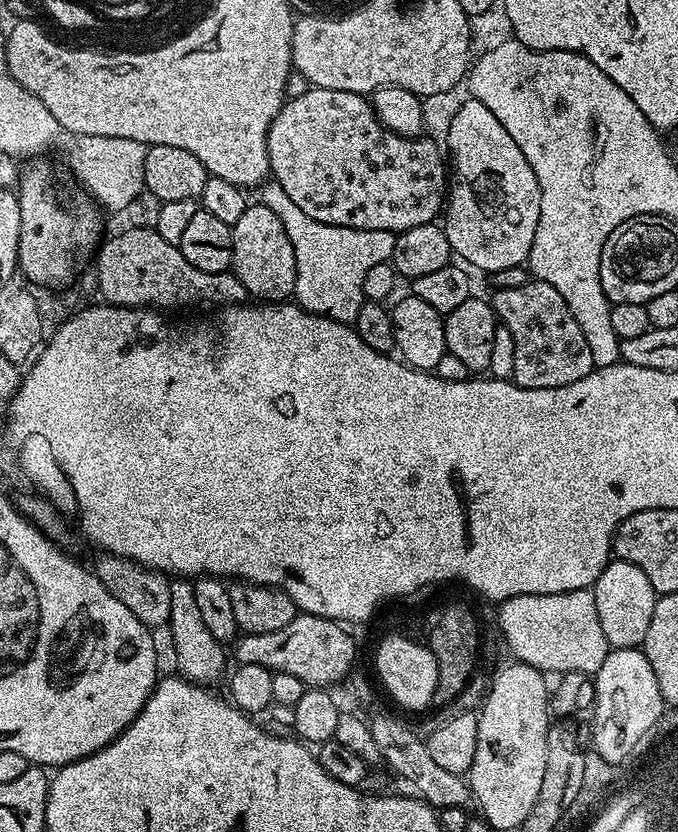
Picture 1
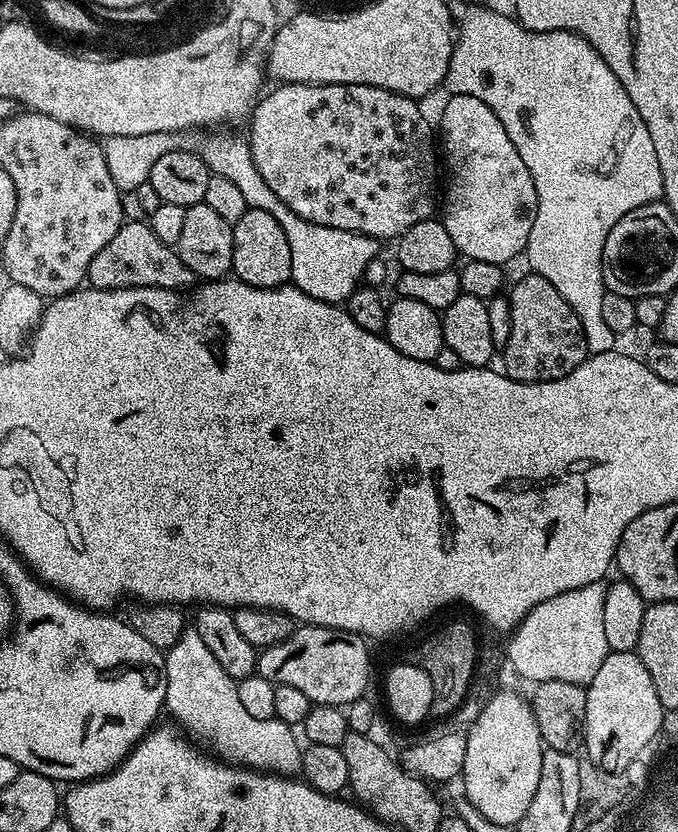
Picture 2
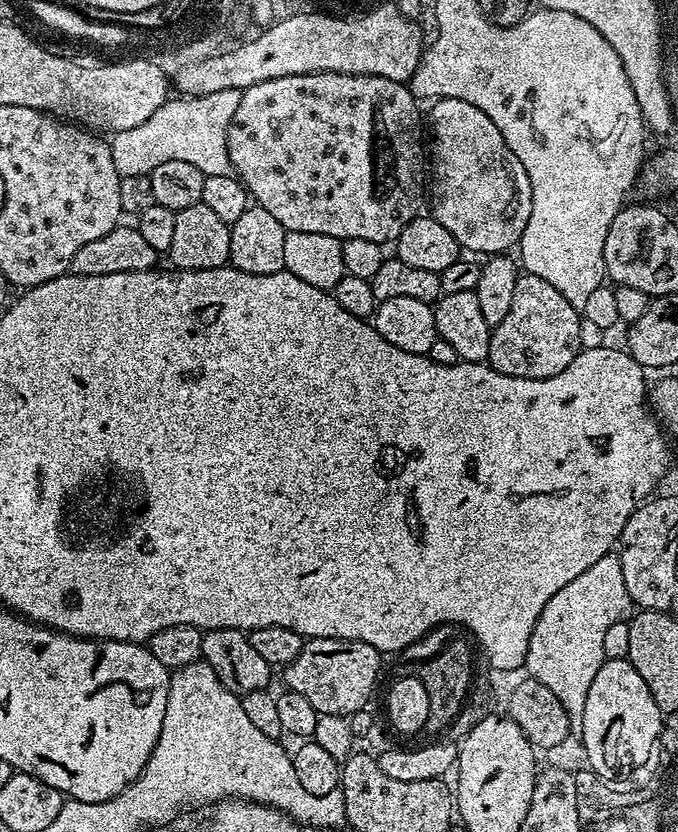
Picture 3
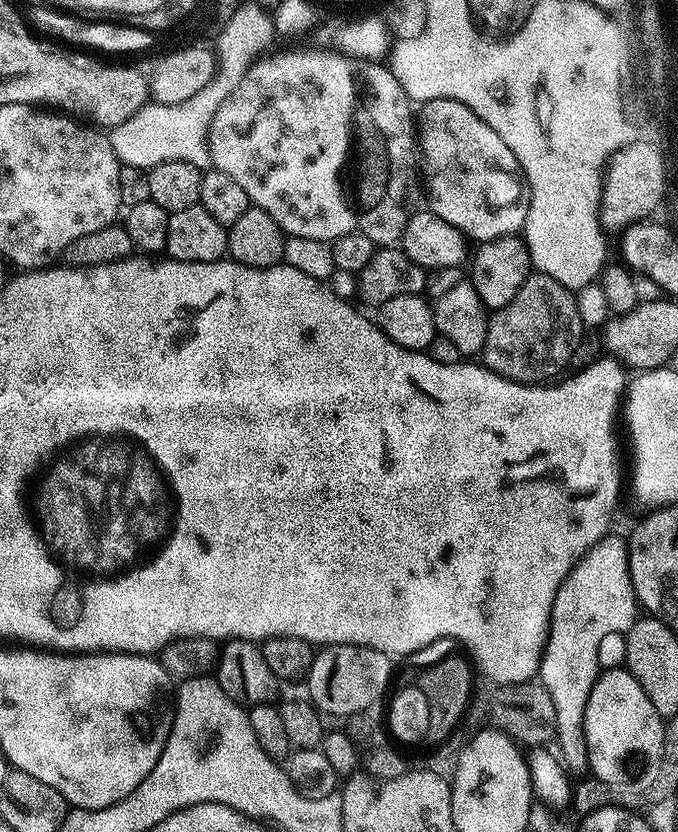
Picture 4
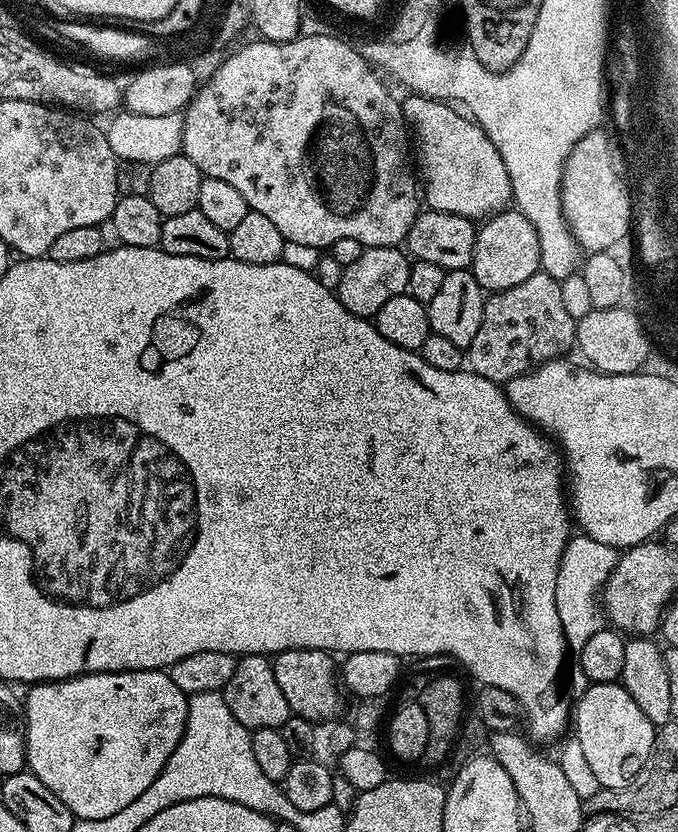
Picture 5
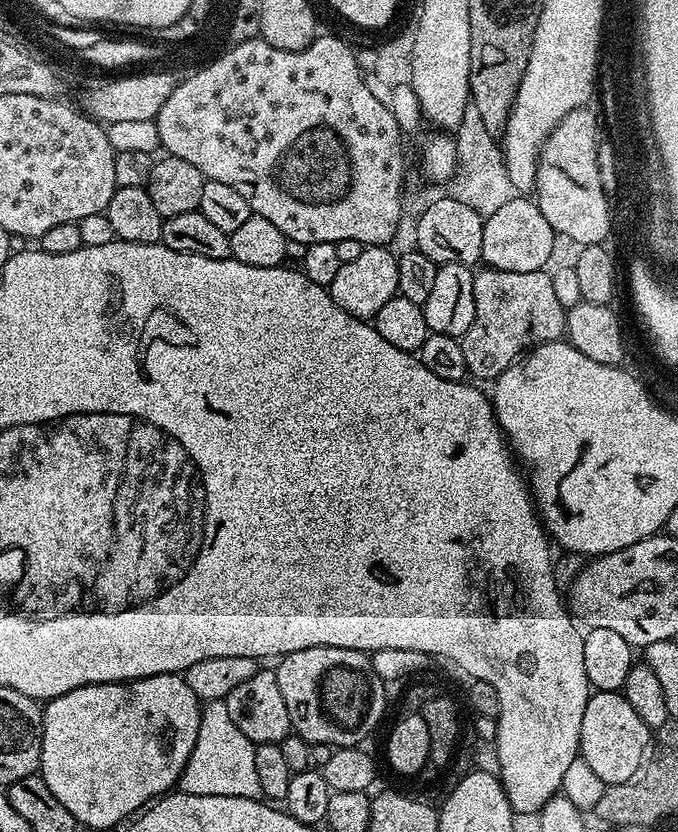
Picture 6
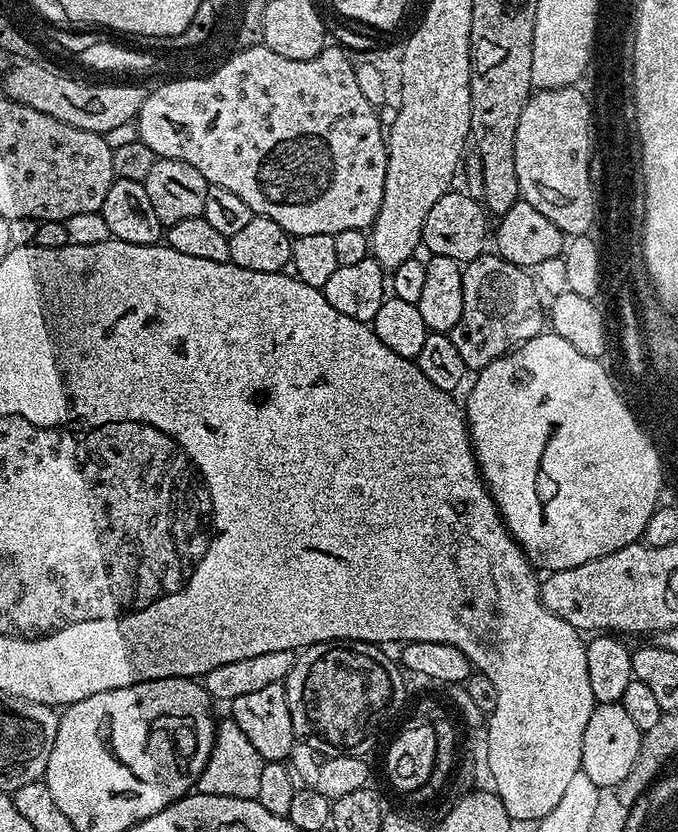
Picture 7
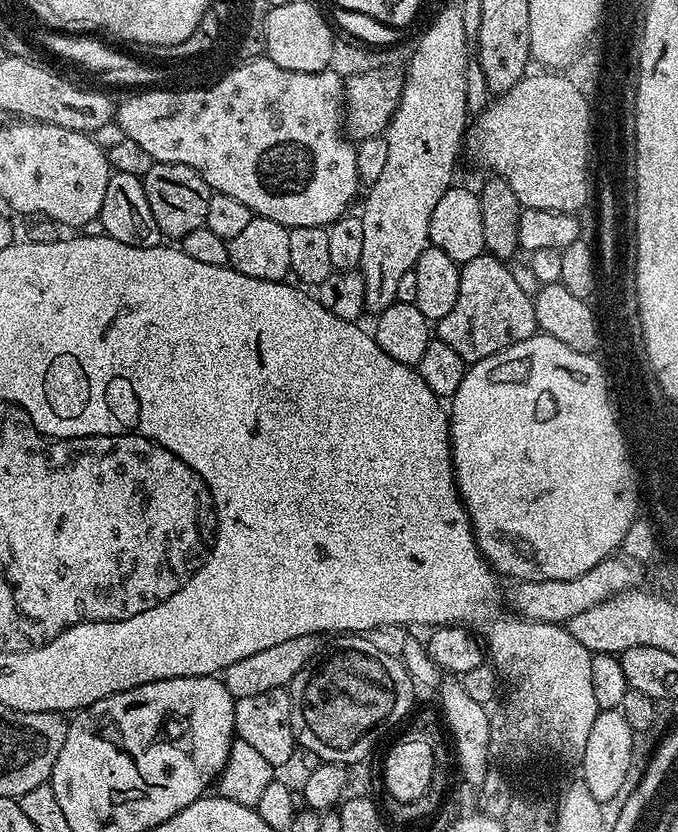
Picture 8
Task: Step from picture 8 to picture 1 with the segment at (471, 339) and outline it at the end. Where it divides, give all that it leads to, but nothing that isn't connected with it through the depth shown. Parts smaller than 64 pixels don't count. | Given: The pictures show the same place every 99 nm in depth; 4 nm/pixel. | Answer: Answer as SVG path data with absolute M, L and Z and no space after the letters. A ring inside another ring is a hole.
M533 279L526 286L498 288L491 293L490 303L499 323L510 330L514 338L514 370L511 381L519 388L553 388L586 378L594 367L590 346L570 314L562 294L546 282Z

